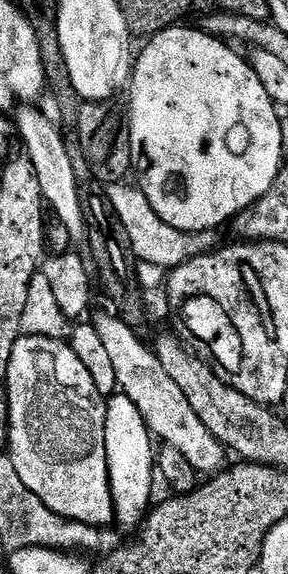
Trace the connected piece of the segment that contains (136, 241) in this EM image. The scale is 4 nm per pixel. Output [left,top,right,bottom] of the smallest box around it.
[104,185,223,269]

